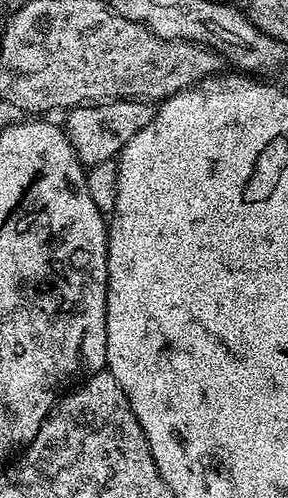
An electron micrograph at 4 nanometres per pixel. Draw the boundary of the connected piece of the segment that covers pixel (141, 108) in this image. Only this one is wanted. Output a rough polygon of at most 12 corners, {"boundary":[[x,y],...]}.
{"boundary":[[142,100],[75,106],[64,129],[89,168],[154,118]]}

